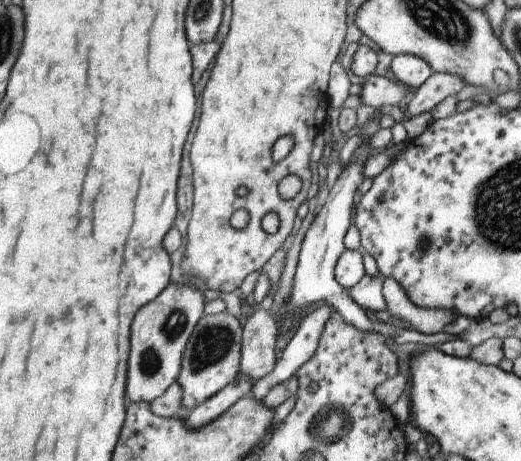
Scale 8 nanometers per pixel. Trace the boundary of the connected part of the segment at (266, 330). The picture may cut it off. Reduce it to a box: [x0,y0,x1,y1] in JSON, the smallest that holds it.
[240,309,278,380]

